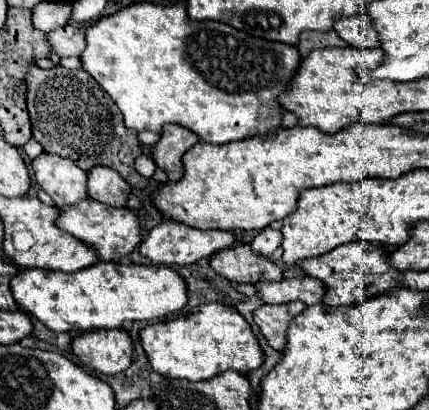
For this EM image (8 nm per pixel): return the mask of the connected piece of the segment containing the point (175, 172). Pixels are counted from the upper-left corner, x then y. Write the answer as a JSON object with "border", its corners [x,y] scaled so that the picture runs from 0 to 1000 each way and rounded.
{"border":[[[389,302],[389,307],[380,307],[371,346],[352,366],[352,385],[375,415],[385,415],[394,439],[417,439],[427,429],[422,385],[431,376],[431,361],[445,361],[459,346],[464,346],[464,337],[455,322],[445,322],[427,307]]]}

